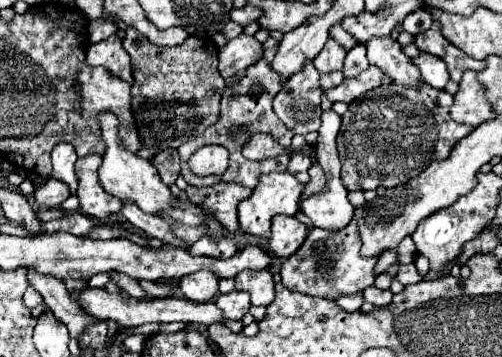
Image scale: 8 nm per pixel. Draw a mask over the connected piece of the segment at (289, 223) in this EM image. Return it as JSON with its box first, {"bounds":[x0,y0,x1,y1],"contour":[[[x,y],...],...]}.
{"bounds":[269,216,309,258],"contour":[[[275,216],[273,218],[273,236],[269,240],[269,250],[277,258],[289,258],[307,238],[309,230],[295,216]]]}

